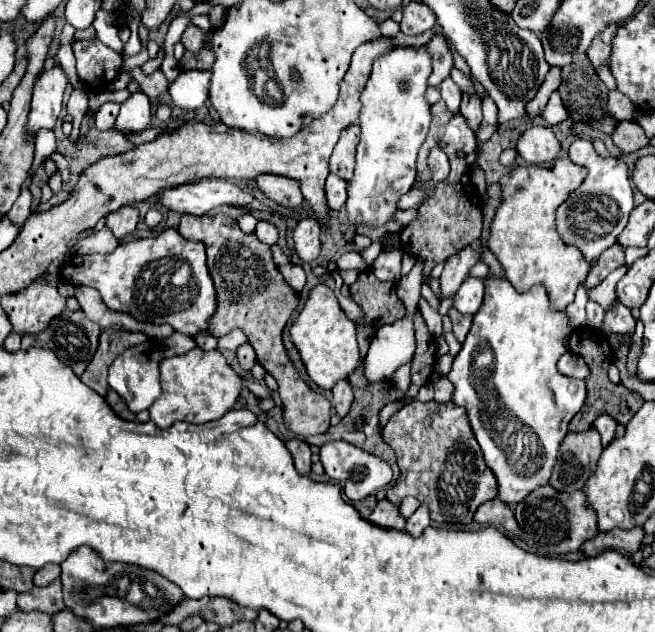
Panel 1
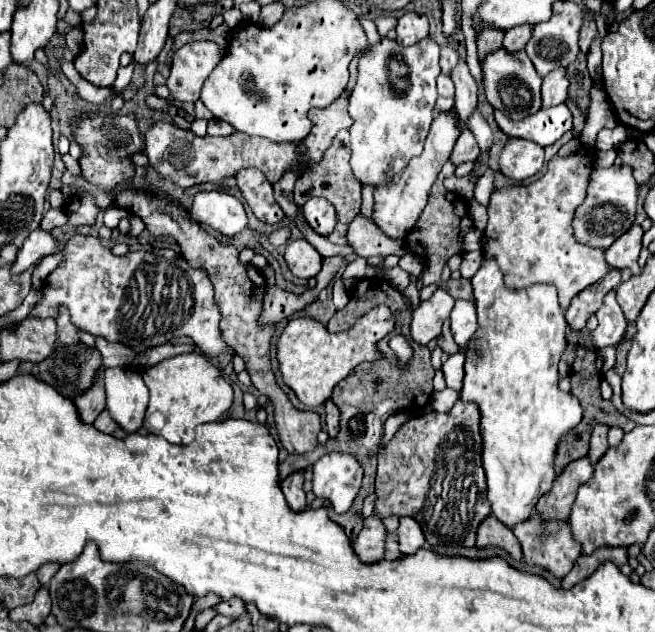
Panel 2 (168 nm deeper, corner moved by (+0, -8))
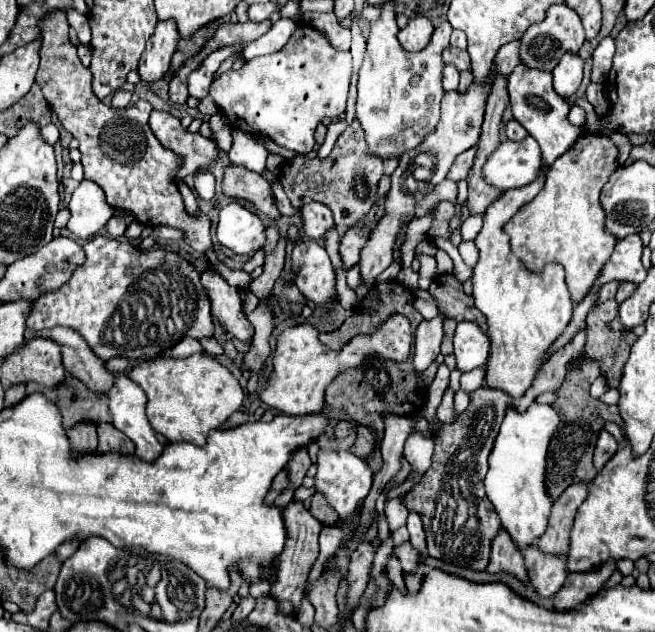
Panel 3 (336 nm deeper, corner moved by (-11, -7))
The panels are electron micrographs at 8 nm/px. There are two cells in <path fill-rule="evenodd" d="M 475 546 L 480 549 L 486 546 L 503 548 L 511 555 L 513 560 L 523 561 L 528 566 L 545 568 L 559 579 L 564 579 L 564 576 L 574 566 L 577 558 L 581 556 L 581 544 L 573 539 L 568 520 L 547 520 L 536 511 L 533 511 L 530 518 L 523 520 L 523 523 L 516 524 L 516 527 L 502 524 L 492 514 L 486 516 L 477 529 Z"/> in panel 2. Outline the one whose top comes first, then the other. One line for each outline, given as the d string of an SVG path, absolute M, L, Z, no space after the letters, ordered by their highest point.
M533 511L530 518L513 527L514 535L520 541L523 552L522 561L528 566L540 566L553 574L564 579L570 572L577 558L581 556L581 544L573 539L568 520L547 520L539 512Z
M492 514L486 516L477 529L475 546L480 549L486 546L497 546L506 550L513 560L522 561L523 559L520 541L514 535L513 527L502 524Z

